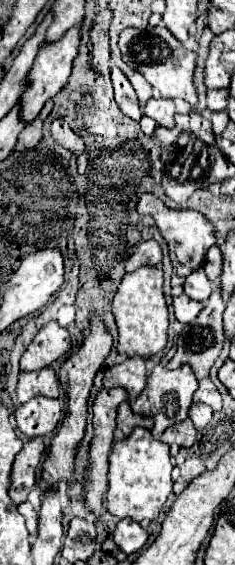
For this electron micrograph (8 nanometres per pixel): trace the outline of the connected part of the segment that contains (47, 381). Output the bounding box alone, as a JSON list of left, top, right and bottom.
[17,366,59,404]

